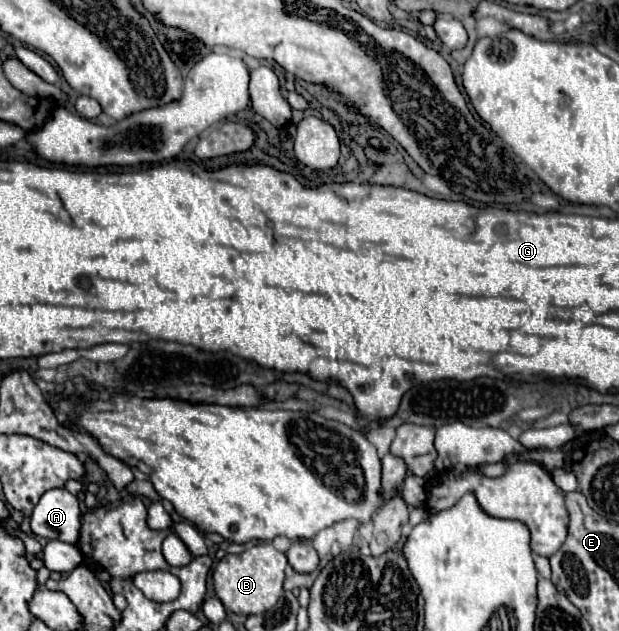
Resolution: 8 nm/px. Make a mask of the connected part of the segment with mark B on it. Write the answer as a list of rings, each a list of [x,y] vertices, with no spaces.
[[[255,543],[247,547],[241,555],[225,555],[215,571],[213,583],[215,593],[225,605],[225,609],[237,615],[255,615],[269,611],[283,593],[283,577],[285,577],[287,557],[285,553],[277,551],[271,543]]]

